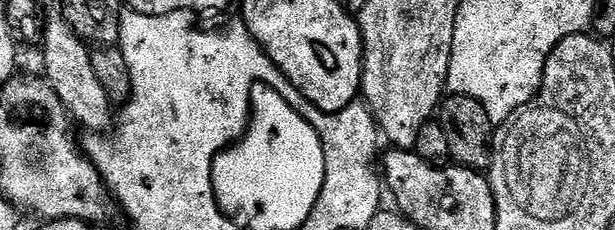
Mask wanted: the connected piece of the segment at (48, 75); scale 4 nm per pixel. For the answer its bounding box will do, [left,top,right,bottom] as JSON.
[41,19,113,134]

